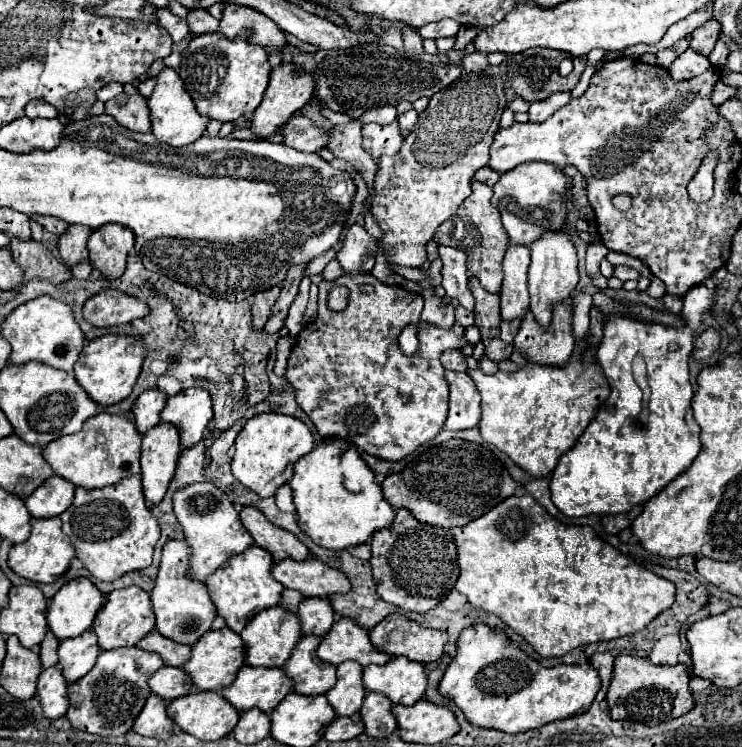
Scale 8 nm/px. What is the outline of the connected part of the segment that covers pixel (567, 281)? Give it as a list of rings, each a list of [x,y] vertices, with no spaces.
[[[546,231],[532,245],[532,263],[528,271],[528,291],[530,291],[530,309],[540,325],[548,325],[552,317],[552,305],[568,299],[572,289],[578,285],[578,259],[574,243],[564,231]]]

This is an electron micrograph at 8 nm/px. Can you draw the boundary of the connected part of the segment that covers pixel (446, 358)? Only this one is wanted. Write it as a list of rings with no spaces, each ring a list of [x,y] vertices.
[[[446,351],[442,355],[442,365],[444,365],[444,369],[450,369],[450,371],[466,371],[468,369],[466,357],[460,351]]]

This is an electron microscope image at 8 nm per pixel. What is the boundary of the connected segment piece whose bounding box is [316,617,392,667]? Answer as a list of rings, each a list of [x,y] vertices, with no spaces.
[[[340,619],[332,625],[332,629],[322,637],[318,647],[318,657],[326,663],[340,665],[344,661],[358,661],[360,665],[384,665],[392,659],[392,655],[376,649],[370,643],[370,631],[356,625],[352,619]]]

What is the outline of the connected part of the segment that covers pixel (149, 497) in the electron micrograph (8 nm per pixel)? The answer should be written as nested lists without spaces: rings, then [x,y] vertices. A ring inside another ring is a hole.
[[[158,423],[144,433],[140,465],[142,489],[148,503],[156,505],[164,499],[168,485],[176,473],[180,451],[180,433],[172,423]]]

